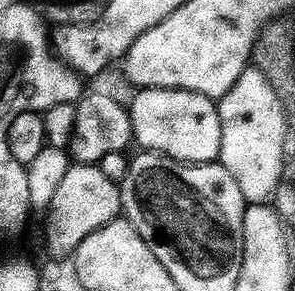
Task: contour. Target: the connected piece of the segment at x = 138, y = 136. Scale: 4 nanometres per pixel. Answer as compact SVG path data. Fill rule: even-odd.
M140 88L135 91L130 113L135 145L177 158L180 162L215 162L220 157L222 124L220 107L213 99L193 90Z

